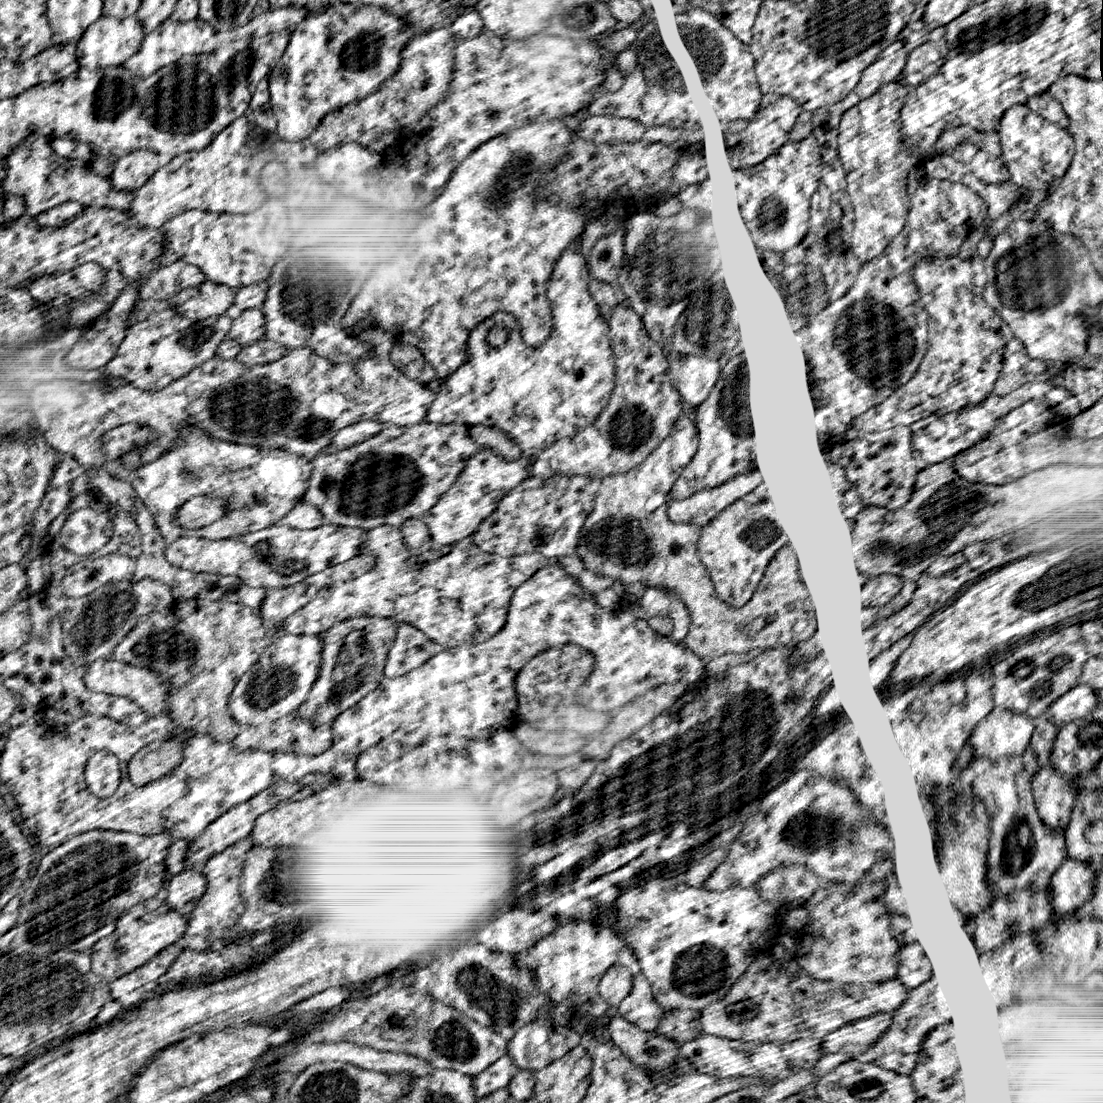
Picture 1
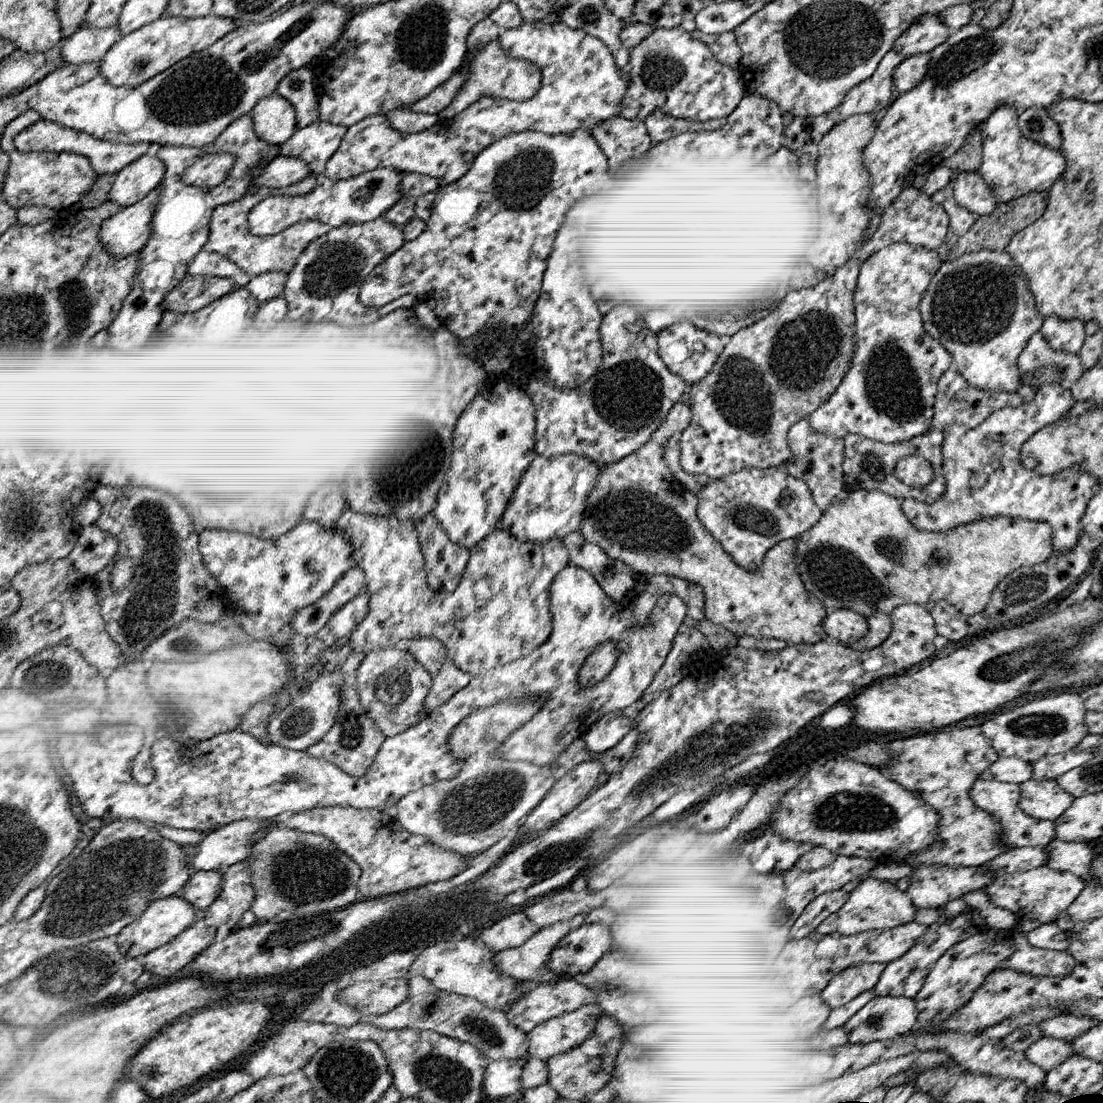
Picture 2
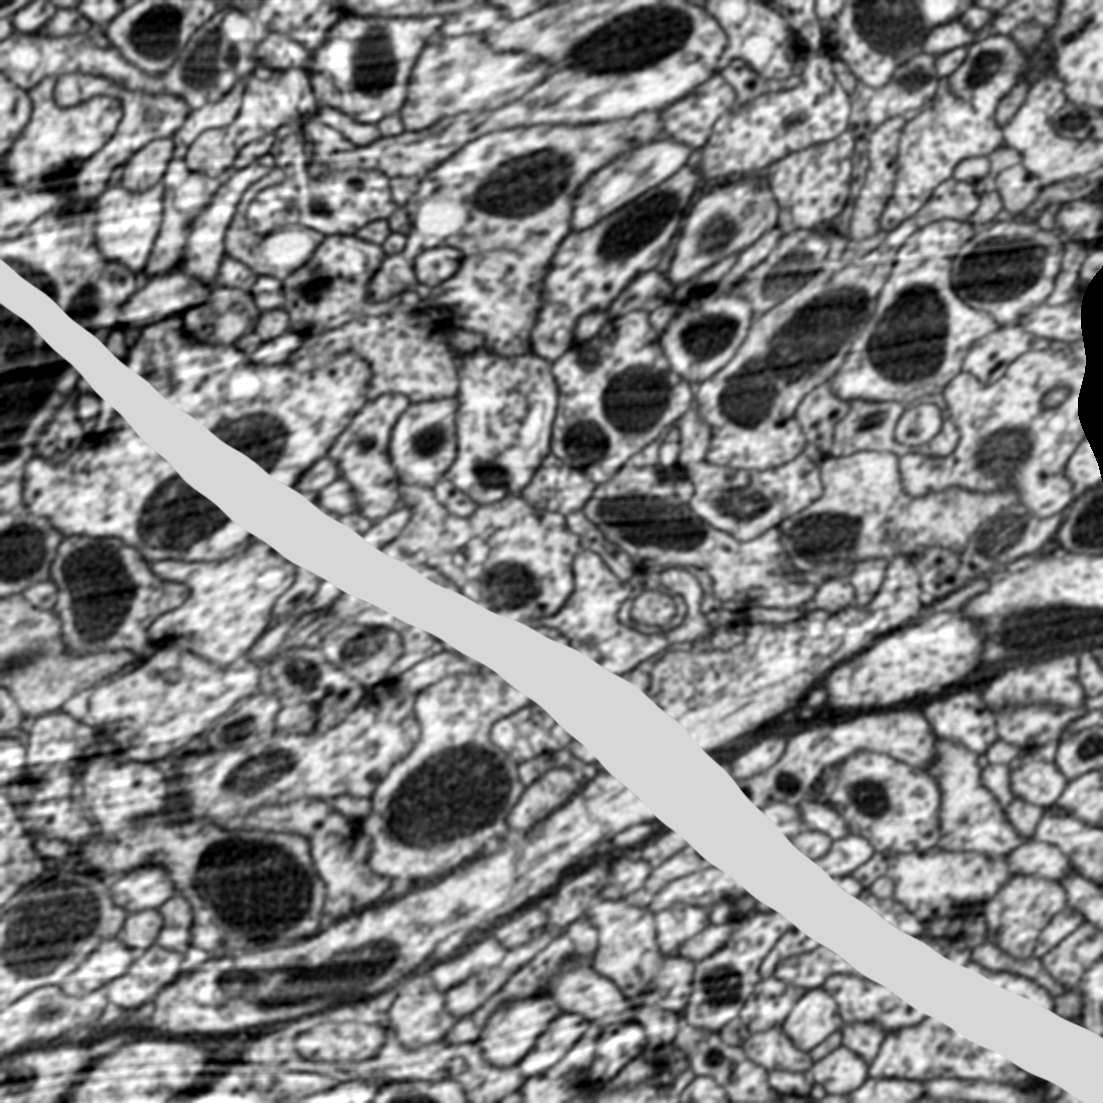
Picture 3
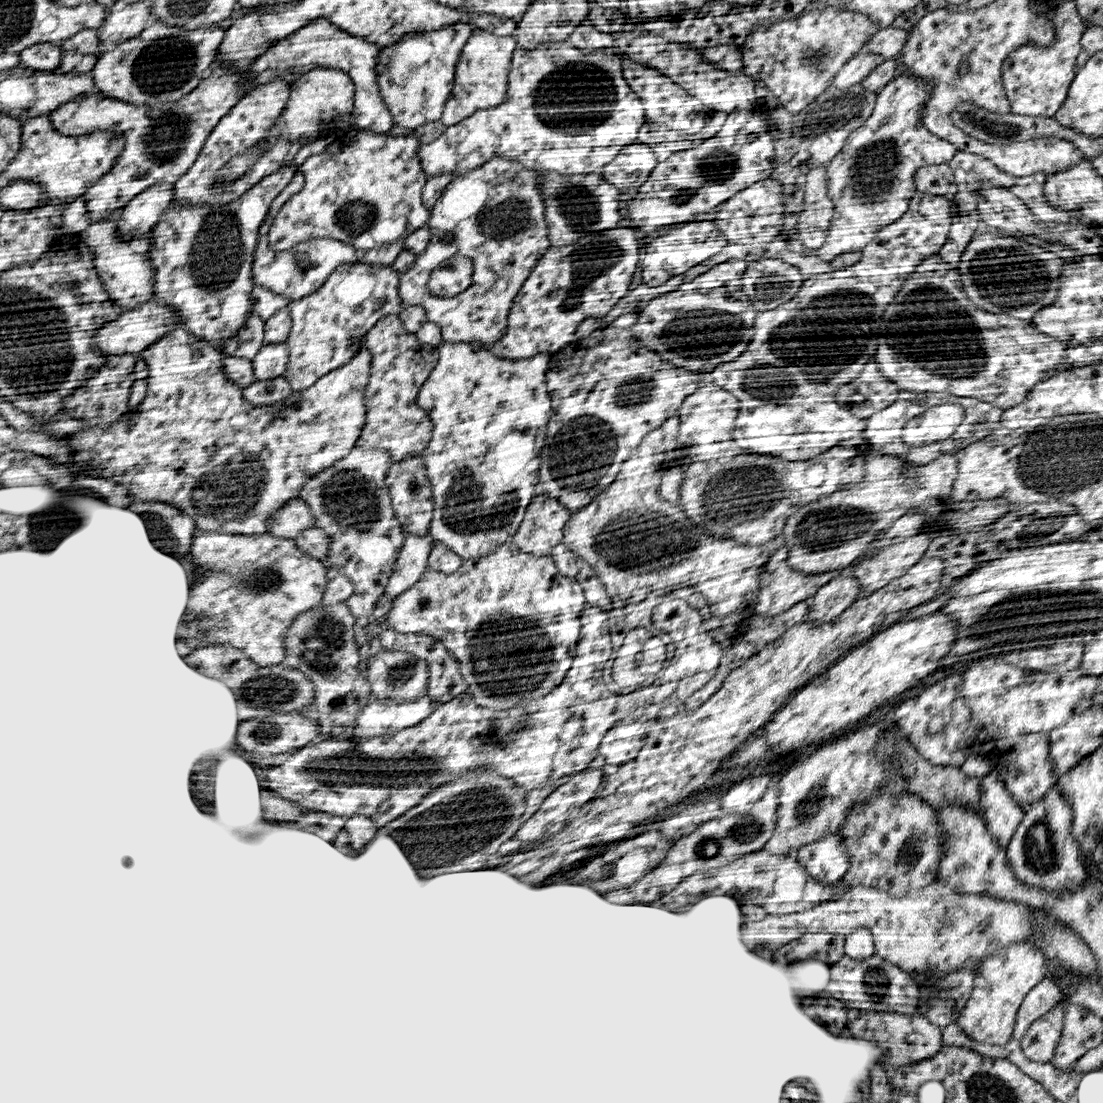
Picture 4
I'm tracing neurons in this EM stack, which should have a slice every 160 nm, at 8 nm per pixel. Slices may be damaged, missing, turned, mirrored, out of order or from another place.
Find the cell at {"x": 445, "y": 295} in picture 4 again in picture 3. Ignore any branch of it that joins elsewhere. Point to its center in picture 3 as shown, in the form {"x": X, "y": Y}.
{"x": 439, "y": 263}

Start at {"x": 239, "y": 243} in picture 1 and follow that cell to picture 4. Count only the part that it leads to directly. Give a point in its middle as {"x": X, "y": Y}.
{"x": 299, "y": 273}

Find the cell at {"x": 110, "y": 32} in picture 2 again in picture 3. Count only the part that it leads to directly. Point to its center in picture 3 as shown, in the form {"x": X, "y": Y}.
{"x": 97, "y": 8}

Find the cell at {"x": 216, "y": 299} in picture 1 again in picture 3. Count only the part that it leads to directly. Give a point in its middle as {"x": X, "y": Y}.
{"x": 162, "y": 299}

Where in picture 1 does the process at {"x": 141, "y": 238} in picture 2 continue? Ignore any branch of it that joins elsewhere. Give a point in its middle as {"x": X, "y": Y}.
{"x": 228, "y": 176}

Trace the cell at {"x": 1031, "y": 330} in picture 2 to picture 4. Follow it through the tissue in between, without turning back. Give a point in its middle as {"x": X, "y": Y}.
{"x": 1008, "y": 273}

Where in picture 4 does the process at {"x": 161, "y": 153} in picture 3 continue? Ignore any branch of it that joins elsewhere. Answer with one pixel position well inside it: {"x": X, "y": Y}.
{"x": 140, "y": 217}

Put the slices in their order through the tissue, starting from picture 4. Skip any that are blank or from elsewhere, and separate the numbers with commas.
4, 3, 2, 1

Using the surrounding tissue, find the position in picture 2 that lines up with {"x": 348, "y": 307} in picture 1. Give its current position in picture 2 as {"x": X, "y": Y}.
{"x": 377, "y": 274}

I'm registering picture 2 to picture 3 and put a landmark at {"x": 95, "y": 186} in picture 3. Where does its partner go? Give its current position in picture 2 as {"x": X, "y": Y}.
{"x": 70, "y": 214}

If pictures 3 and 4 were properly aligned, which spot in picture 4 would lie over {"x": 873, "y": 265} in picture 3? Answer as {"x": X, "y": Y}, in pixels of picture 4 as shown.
{"x": 870, "y": 278}

